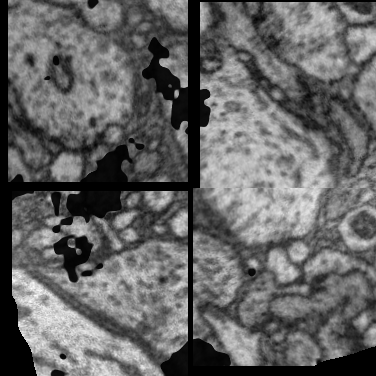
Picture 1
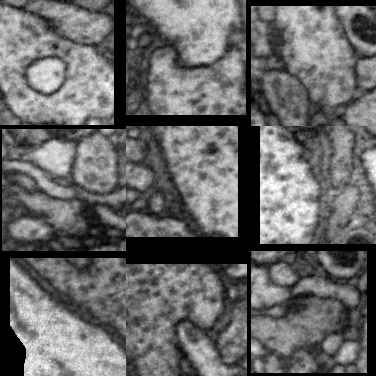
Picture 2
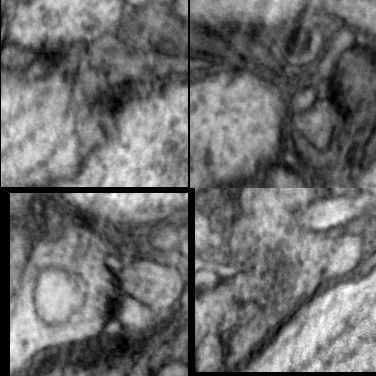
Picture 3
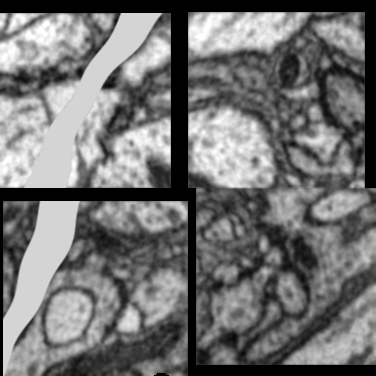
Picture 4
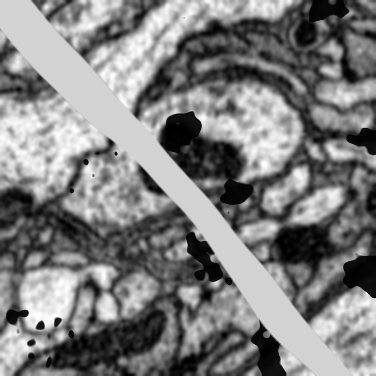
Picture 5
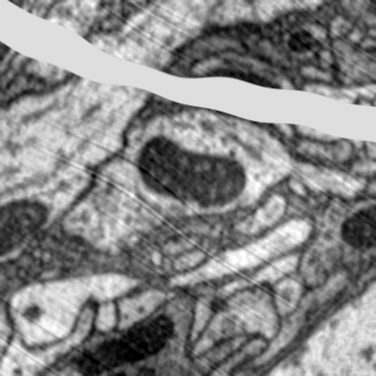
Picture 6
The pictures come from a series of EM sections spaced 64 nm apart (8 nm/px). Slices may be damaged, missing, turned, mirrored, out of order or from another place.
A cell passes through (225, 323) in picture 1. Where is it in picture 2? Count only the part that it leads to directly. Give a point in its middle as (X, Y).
(215, 375)

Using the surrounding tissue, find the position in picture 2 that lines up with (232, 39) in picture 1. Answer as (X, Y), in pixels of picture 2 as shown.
(234, 23)

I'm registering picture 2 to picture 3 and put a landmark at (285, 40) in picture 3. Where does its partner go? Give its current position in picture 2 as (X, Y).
(357, 237)

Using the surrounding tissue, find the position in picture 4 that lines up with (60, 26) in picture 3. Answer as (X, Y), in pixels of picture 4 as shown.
(37, 57)

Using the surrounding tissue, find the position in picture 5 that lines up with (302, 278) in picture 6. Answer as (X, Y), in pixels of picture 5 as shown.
(319, 254)

